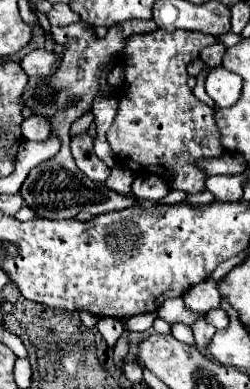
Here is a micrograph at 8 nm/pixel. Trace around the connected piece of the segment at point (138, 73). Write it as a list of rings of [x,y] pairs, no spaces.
[[[155,30],[153,34],[141,34],[129,38],[129,46],[123,50],[125,60],[125,82],[121,86],[119,114],[107,132],[107,142],[115,152],[117,160],[135,174],[157,174],[165,180],[170,190],[182,190],[185,194],[205,192],[205,172],[197,172],[195,162],[207,158],[221,158],[225,148],[221,144],[221,132],[215,122],[215,108],[199,102],[187,86],[187,64],[199,56],[205,46],[215,44],[217,38],[203,32],[189,30]]]

